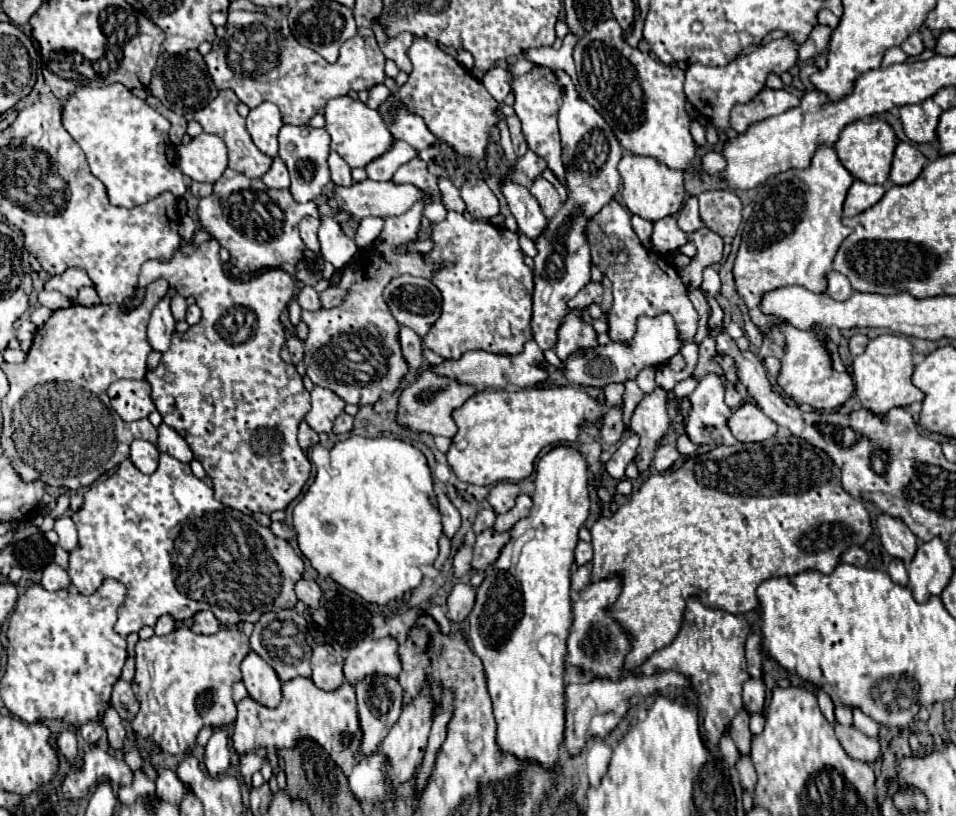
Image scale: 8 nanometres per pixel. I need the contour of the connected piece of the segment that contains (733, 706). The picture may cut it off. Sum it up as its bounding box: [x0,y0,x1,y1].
[631,596,749,744]

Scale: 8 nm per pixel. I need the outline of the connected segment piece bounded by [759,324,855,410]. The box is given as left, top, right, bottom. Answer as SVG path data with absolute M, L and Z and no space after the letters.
M779 324L773 326L767 334L763 334L763 344L759 348L759 356L775 356L781 362L781 370L775 376L775 384L789 396L791 400L799 404L809 404L815 410L833 410L843 406L855 386L851 376L841 376L839 372L833 370L831 364L831 352L827 348L827 342L813 330L797 330L789 324Z

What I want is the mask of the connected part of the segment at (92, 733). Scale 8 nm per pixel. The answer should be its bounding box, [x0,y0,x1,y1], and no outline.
[79,722,103,744]

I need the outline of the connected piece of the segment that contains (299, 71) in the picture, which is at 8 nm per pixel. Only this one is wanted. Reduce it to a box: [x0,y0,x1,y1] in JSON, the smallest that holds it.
[205,8,385,126]

